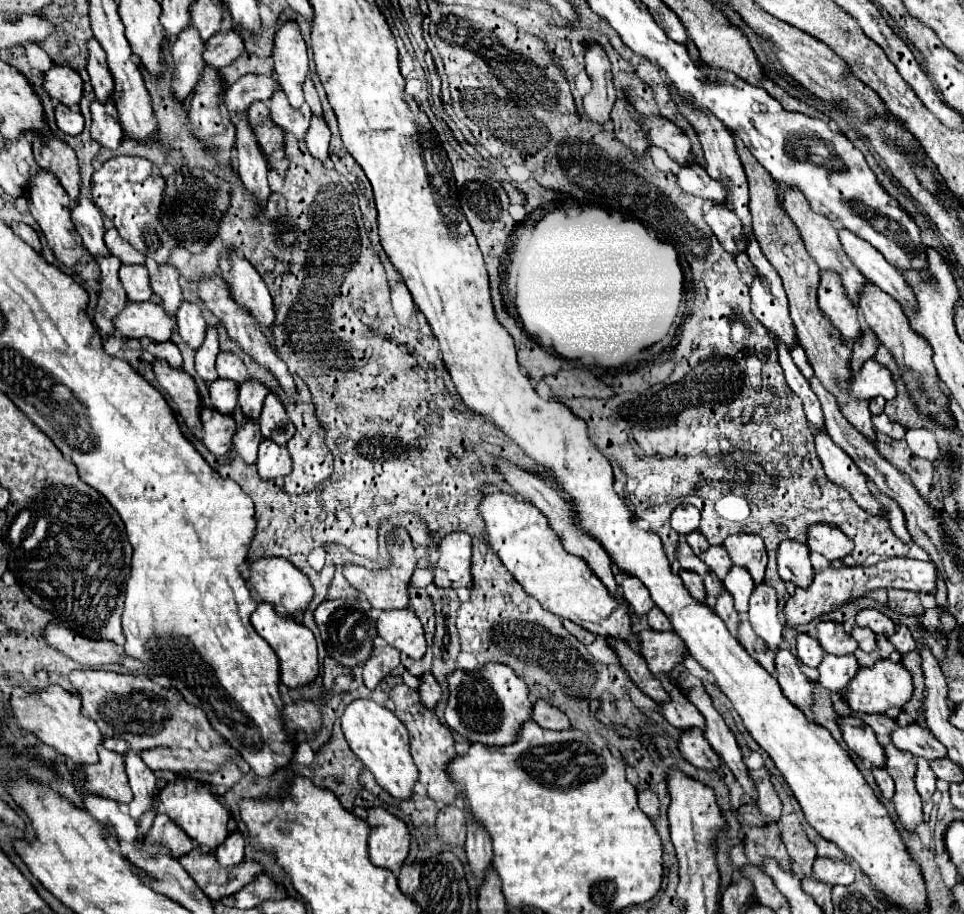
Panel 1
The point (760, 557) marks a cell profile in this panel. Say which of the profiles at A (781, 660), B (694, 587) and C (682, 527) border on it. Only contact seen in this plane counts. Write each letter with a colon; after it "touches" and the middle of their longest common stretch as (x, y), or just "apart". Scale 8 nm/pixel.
A: apart
B: apart
C: apart

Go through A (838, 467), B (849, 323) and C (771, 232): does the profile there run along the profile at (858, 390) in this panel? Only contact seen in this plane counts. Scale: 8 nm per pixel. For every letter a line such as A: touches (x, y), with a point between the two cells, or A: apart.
A: apart
B: apart
C: touches (852, 391)

